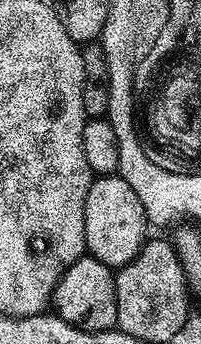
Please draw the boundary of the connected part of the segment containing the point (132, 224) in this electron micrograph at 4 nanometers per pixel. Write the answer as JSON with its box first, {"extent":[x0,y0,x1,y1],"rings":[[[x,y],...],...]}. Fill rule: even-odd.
{"extent":[84,175,149,271],"rings":[[[119,175],[97,176],[86,195],[84,248],[87,256],[106,263],[114,271],[118,270],[138,255],[149,236],[148,232],[148,216],[138,195],[134,195],[134,187],[130,187],[130,183]]]}

